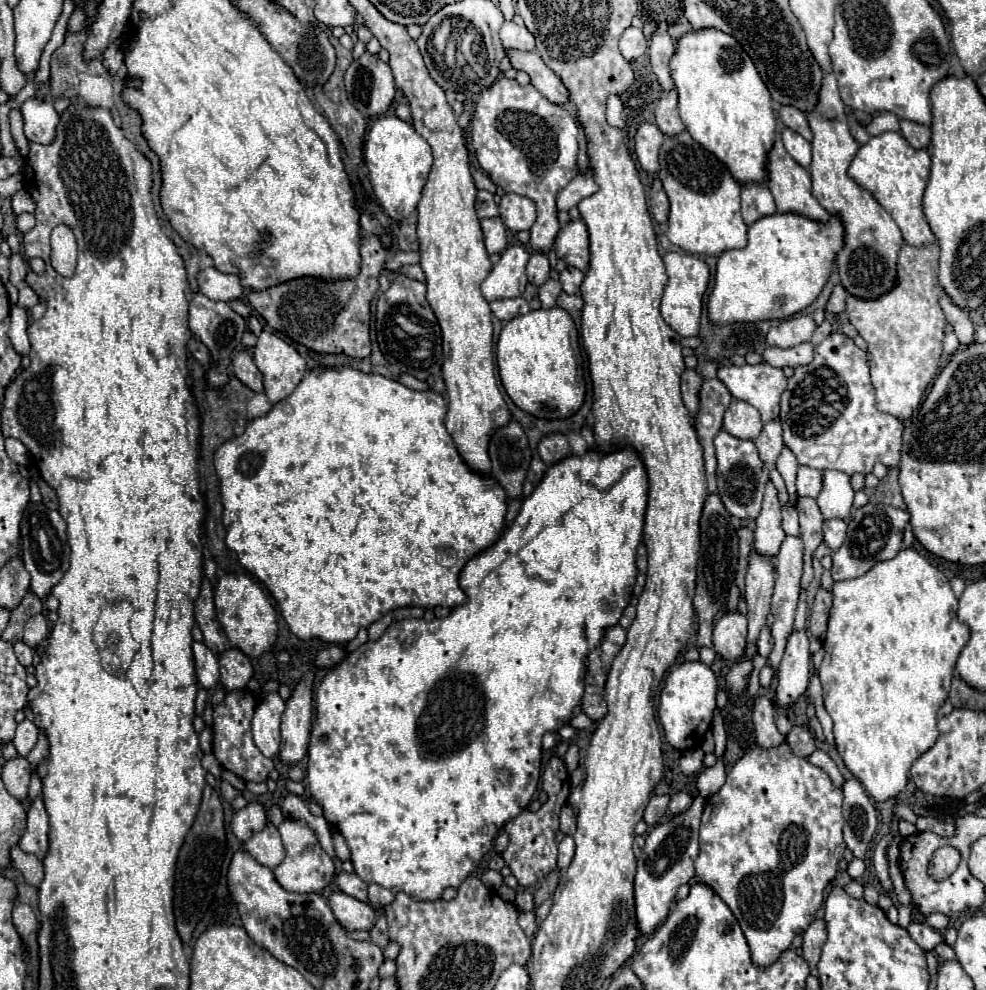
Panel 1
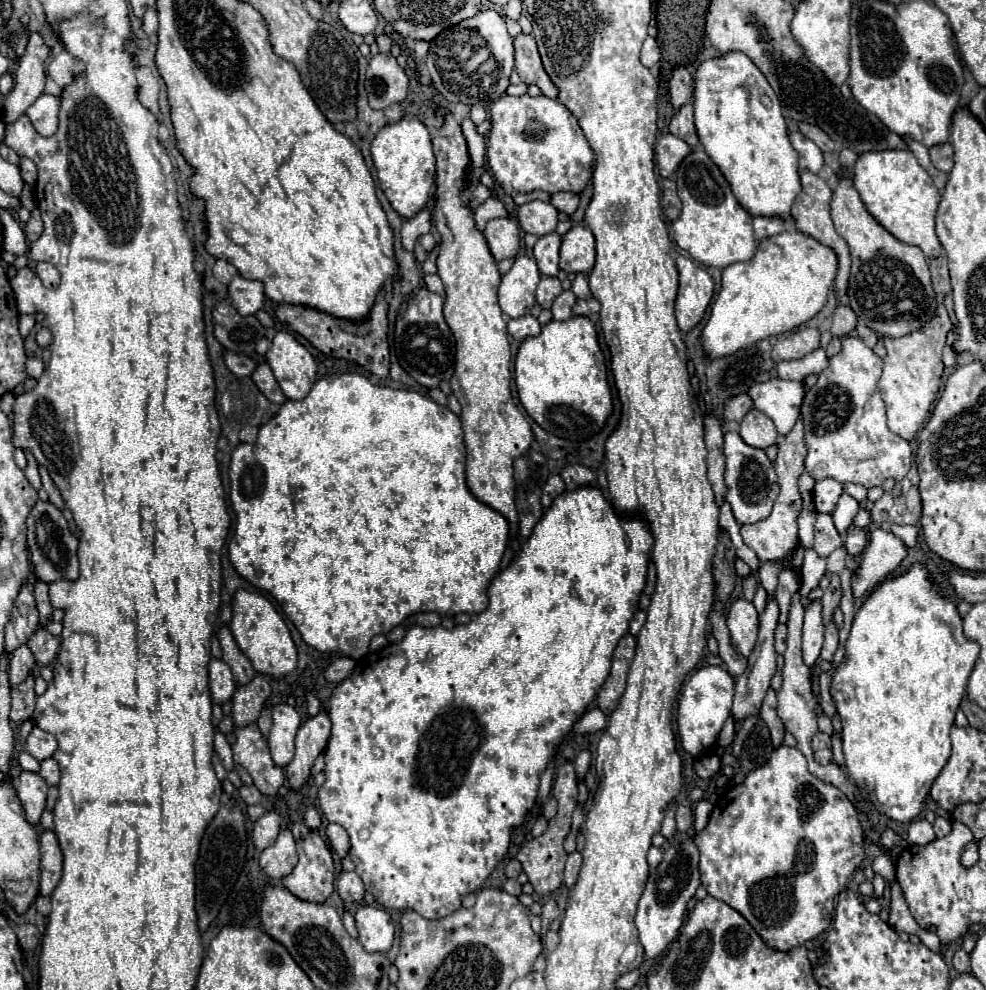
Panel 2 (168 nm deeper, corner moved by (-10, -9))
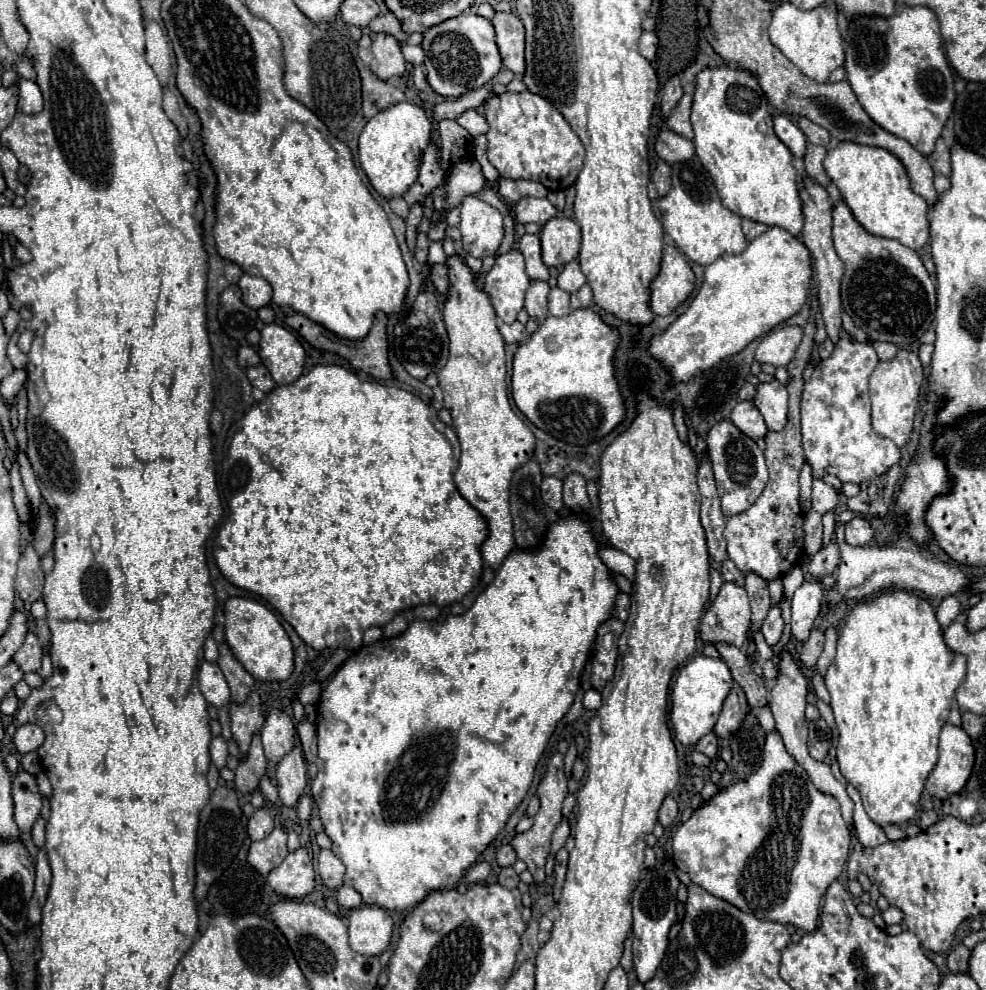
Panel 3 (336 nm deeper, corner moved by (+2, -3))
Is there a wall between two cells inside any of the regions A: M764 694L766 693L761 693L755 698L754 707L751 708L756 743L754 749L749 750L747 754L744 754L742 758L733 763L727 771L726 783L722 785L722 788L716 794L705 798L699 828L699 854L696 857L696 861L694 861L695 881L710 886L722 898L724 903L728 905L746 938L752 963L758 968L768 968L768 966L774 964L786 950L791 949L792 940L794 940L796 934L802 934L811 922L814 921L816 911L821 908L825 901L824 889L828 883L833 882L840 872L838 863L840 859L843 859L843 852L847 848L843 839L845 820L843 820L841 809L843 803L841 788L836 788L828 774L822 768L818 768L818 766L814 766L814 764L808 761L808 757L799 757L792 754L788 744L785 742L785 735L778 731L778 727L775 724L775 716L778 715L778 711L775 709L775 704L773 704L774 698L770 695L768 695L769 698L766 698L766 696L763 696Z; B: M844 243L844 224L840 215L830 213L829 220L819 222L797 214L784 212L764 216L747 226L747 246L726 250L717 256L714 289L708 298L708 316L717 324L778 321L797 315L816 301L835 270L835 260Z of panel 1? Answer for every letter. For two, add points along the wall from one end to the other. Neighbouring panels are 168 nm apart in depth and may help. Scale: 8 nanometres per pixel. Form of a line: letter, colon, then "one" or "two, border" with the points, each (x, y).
A: two, border (784, 742), (768, 749), (756, 745)
B: one

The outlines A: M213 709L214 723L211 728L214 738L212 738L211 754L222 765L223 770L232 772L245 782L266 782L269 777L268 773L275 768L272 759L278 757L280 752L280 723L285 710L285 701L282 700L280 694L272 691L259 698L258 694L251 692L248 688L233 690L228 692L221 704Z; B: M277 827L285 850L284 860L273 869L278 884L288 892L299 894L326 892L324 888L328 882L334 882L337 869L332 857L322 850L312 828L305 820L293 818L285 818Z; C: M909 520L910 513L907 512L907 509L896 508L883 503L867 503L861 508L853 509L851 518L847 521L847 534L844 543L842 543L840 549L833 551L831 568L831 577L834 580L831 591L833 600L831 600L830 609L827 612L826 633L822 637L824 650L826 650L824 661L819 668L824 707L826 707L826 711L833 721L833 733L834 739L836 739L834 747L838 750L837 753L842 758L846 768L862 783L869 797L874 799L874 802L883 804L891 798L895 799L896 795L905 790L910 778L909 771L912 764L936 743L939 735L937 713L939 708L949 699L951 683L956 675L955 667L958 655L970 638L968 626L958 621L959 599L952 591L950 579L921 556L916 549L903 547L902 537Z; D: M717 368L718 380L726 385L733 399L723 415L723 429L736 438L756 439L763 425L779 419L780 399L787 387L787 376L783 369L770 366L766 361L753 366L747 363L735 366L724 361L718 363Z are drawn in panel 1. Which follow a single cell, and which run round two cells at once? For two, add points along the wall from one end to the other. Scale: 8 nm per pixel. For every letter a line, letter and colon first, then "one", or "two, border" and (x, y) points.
A: two, border (258, 697), (250, 720), (250, 731), (253, 743), (271, 759)
B: one
C: two, border (902, 546), (891, 558), (876, 562), (862, 575), (834, 582)
D: two, border (733, 399), (742, 399), (749, 403), (758, 412), (763, 424)

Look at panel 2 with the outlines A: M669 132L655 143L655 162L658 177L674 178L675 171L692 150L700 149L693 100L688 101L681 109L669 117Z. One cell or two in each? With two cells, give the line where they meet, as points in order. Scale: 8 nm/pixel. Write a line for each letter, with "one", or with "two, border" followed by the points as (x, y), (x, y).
A: two, border (669, 133), (681, 138), (693, 149)

